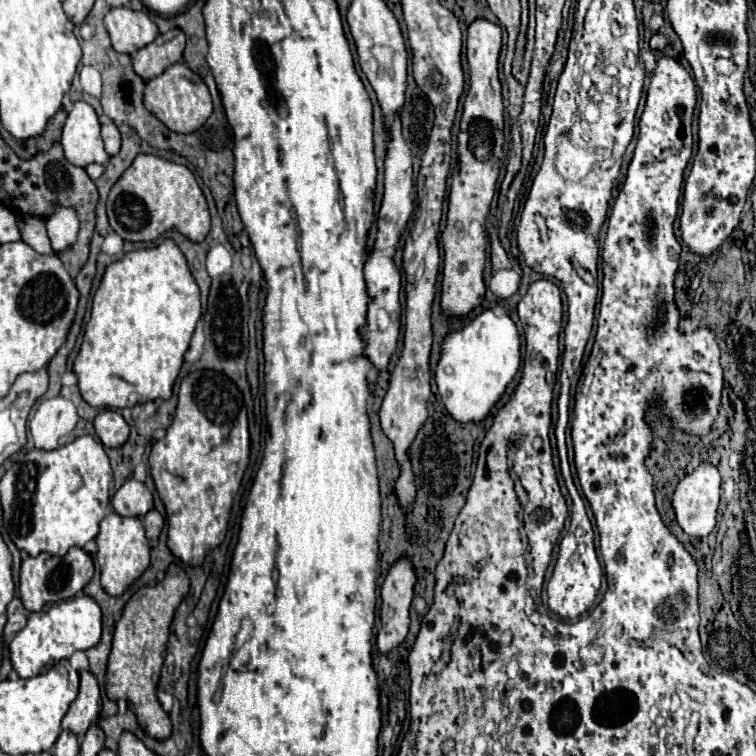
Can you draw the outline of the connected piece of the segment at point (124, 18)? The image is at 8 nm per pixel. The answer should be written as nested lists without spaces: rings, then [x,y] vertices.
[[[125,6],[109,10],[105,16],[105,28],[111,36],[111,46],[129,56],[151,44],[159,34],[157,24],[145,12],[135,12]]]

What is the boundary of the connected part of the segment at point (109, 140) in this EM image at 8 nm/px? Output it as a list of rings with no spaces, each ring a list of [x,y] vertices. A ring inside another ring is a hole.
[[[113,122],[103,124],[101,126],[101,136],[103,136],[103,142],[105,142],[107,154],[117,156],[119,150],[121,150],[121,136],[119,136],[119,130],[115,128],[115,124]]]

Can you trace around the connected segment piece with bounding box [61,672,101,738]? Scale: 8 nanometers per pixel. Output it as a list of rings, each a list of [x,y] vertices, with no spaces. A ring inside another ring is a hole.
[[[81,672],[79,696],[71,704],[69,712],[65,714],[65,720],[61,722],[61,728],[73,732],[79,738],[83,738],[87,728],[97,720],[99,712],[101,712],[101,696],[99,696],[97,680],[91,672]]]

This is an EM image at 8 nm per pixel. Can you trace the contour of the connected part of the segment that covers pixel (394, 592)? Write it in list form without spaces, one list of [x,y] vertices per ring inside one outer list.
[[[407,556],[399,558],[387,572],[381,586],[381,630],[377,632],[377,646],[381,654],[389,654],[407,636],[415,582],[415,566]]]

